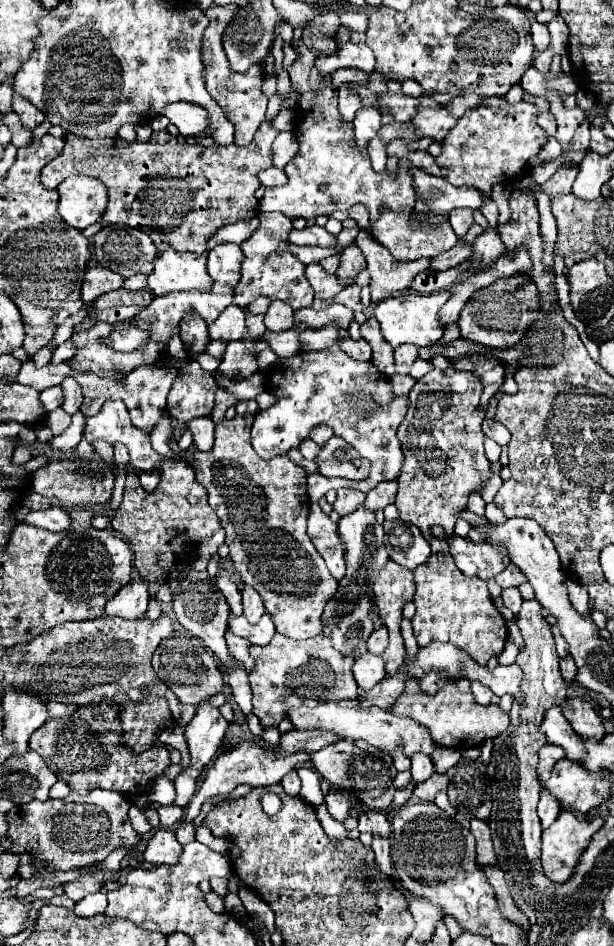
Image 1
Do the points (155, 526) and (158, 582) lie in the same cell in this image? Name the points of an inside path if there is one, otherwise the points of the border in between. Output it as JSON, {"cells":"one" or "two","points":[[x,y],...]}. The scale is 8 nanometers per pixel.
{"cells":"one","points":[[154,570]]}

